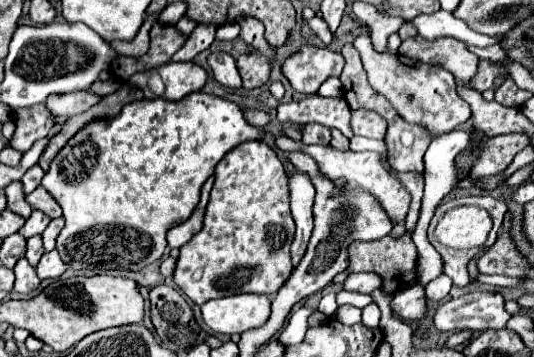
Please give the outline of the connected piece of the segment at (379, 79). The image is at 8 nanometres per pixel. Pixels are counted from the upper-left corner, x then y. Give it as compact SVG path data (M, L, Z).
M359 35L353 45L361 53L361 61L367 71L371 87L377 93L381 93L399 111L399 115L405 121L425 125L435 137L435 135L453 131L455 127L459 127L471 117L471 107L457 93L455 77L451 77L451 73L445 71L443 67L427 65L421 61L411 61L403 55L377 53L373 49L369 35Z

